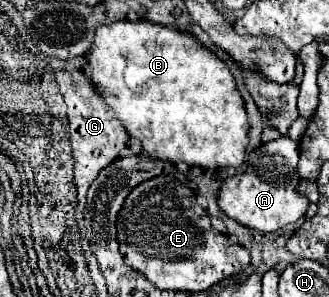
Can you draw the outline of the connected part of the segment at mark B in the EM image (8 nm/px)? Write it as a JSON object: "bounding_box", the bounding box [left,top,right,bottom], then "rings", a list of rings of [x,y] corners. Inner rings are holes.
{"bounding_box":[87,20,249,168],"rings":[[[123,20],[123,22],[115,22],[113,26],[99,26],[97,32],[95,32],[93,44],[87,52],[87,64],[91,68],[91,82],[97,88],[97,92],[103,96],[103,100],[113,110],[113,114],[123,122],[127,134],[141,140],[141,150],[147,152],[149,156],[163,160],[163,162],[173,162],[173,164],[185,162],[187,166],[199,166],[199,168],[229,168],[229,166],[239,168],[243,164],[245,148],[249,144],[249,138],[247,138],[249,122],[247,122],[247,116],[245,116],[241,94],[235,86],[235,80],[233,80],[227,64],[221,58],[217,58],[213,52],[209,52],[205,46],[201,46],[191,34],[183,34],[179,30],[165,28],[161,24],[153,24],[153,22],[147,22],[147,20],[137,20],[137,22]]]}

